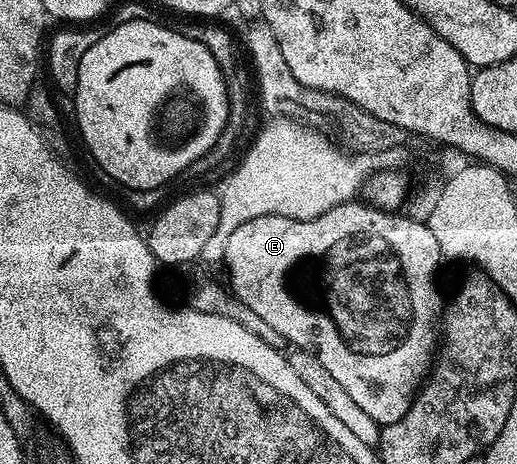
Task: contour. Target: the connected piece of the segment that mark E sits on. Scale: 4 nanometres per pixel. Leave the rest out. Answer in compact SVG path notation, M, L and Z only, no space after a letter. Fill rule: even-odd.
M353 199L345 205L334 207L314 219L290 219L282 215L262 215L258 219L246 219L238 227L234 227L230 239L226 239L226 251L223 264L228 265L228 273L232 276L231 292L236 294L238 300L246 303L258 319L270 323L273 334L277 338L285 337L289 346L297 349L305 349L314 355L318 355L318 363L334 375L334 380L370 415L370 419L377 421L380 426L398 423L402 415L412 405L412 401L420 392L430 370L434 364L434 354L438 349L438 330L442 325L442 318L446 308L446 297L440 294L440 285L436 282L436 268L442 262L442 254L434 234L423 220L415 221L412 217L399 217L396 211L383 211Z

